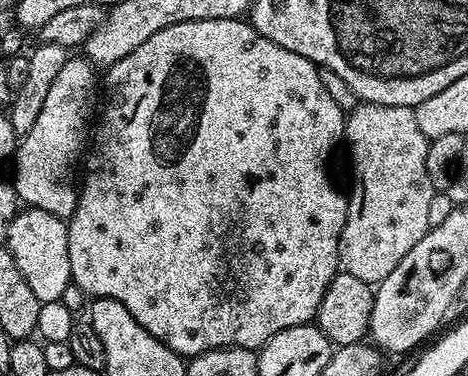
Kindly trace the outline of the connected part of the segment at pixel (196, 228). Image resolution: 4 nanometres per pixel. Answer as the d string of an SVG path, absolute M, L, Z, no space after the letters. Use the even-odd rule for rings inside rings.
M212 18L211 20L180 22L176 26L168 26L156 34L152 34L152 38L148 38L148 42L136 46L136 50L132 50L132 54L120 58L120 62L113 64L105 73L106 80L104 76L104 95L100 100L102 117L99 120L97 117L96 127L92 132L92 147L84 160L86 177L83 180L81 177L76 210L70 215L68 221L68 262L70 263L70 279L73 287L75 289L78 287L86 295L86 298L95 300L112 298L116 302L120 302L128 310L128 314L132 314L132 318L136 318L136 322L140 322L140 326L144 326L144 330L148 330L148 334L152 334L152 338L164 342L164 346L168 346L168 350L172 350L183 358L199 356L208 350L216 350L217 348L253 348L258 350L261 349L262 345L267 344L273 336L280 334L280 330L288 330L292 326L311 323L317 317L318 307L324 298L324 290L328 290L332 278L340 271L338 243L340 242L340 234L344 230L348 203L347 197L343 193L341 196L334 189L334 184L330 181L330 172L326 169L330 164L330 155L333 154L334 147L340 144L346 131L347 113L342 112L340 106L336 106L336 101L329 96L328 90L324 90L324 82L320 82L318 69L318 65L313 64L308 58L300 58L300 54L292 54L292 50L284 50L284 46L276 46L276 42L268 42L268 38L264 38L264 34L260 34L242 18L236 20Z

